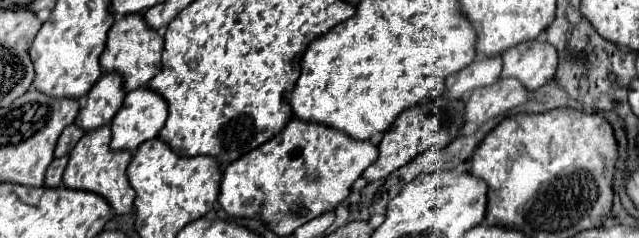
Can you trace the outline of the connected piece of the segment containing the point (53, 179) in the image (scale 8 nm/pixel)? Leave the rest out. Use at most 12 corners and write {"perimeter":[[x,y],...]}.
{"perimeter":[[69,156],[55,158],[45,174],[45,186],[61,186]]}

